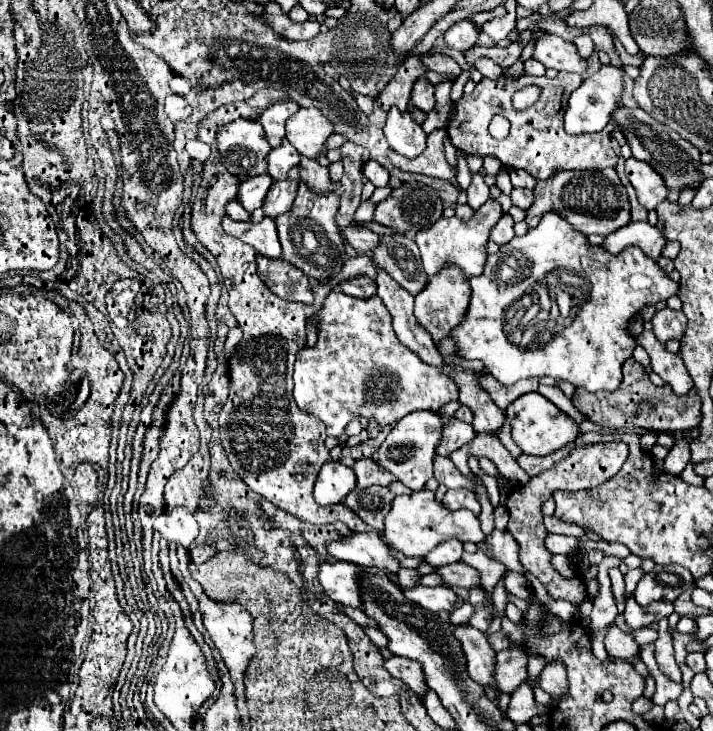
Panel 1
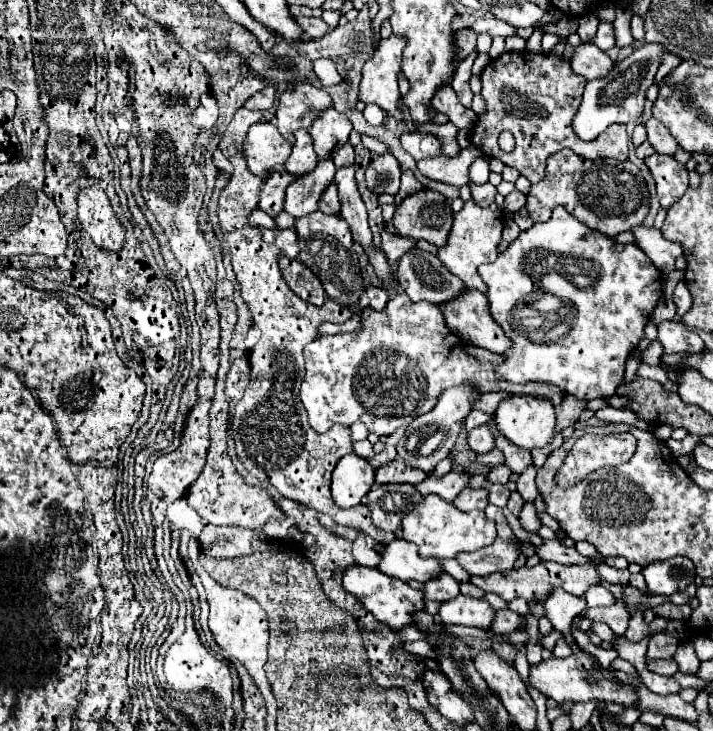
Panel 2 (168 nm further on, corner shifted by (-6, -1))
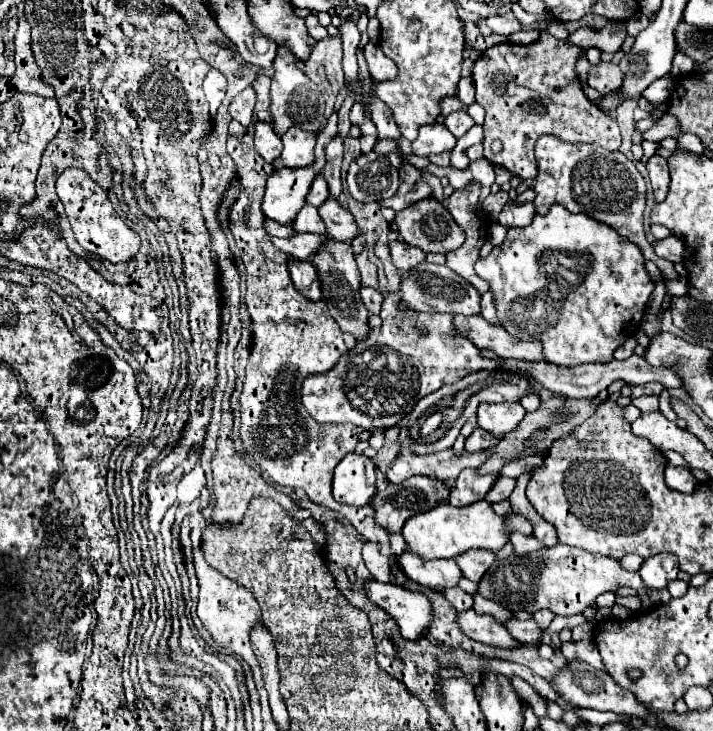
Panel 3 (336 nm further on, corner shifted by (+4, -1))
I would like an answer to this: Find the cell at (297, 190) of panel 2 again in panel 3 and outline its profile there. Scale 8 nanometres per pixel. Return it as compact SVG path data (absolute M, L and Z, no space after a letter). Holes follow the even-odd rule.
M318 174L310 186L310 192L306 196L306 204L318 208L326 198L328 198L328 186L326 186L324 178L320 178L320 174Z

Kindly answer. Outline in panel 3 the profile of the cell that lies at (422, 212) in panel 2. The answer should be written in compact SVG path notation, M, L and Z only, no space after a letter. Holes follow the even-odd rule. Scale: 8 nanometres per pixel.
M424 198L420 202L414 202L412 206L406 206L404 210L396 212L394 226L396 226L398 234L404 238L404 242L418 246L424 252L448 254L450 250L456 250L464 242L464 234L460 234L460 228L456 226L454 218L448 214L444 204L436 202L434 198Z

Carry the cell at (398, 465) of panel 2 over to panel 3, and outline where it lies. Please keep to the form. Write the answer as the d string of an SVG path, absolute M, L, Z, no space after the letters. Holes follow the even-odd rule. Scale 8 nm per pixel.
M452 450L426 454L426 456L402 452L388 468L386 480L392 484L400 484L402 480L412 476L428 476L452 484L464 468L478 468L486 458L488 452L476 452L476 454L464 452L462 456L456 456Z

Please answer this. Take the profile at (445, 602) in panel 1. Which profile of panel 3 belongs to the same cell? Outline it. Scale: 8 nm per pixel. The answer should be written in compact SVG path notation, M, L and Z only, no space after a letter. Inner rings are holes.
M470 608L470 610L458 612L456 622L466 636L470 636L470 638L474 638L482 644L492 644L492 646L498 646L498 648L518 646L512 640L512 636L504 630L504 626L490 614L478 614Z

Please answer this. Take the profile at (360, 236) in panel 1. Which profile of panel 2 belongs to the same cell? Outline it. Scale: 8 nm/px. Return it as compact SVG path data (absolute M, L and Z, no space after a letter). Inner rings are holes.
M382 232L382 250L386 254L388 260L398 262L398 258L402 258L402 254L410 252L416 248L416 240L404 238L400 234L392 234L392 232Z

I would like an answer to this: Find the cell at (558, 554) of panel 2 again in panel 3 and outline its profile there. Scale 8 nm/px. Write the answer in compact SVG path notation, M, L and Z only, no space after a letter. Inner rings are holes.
M477 549L477 550L468 550L460 556L454 558L460 572L472 580L472 582L480 582L480 578L484 576L484 572L492 566L492 562L496 560L496 554L492 550L486 549Z

